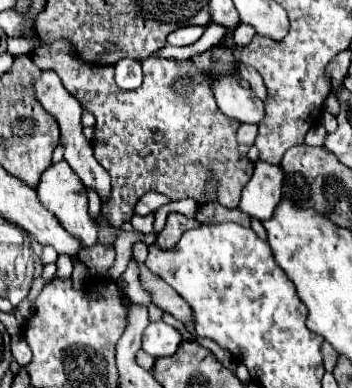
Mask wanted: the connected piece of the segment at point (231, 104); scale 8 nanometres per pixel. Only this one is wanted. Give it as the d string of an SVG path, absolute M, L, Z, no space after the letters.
M226 75L212 83L216 103L226 117L232 117L240 123L258 125L264 119L264 103L254 97L252 89L240 87L236 77Z

